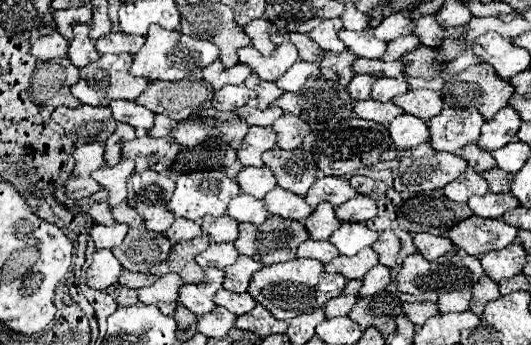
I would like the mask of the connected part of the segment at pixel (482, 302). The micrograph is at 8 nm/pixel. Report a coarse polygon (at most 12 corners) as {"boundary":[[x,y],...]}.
{"boundary":[[487,275],[471,289],[469,309],[481,315],[485,305],[499,297],[497,283]]}

